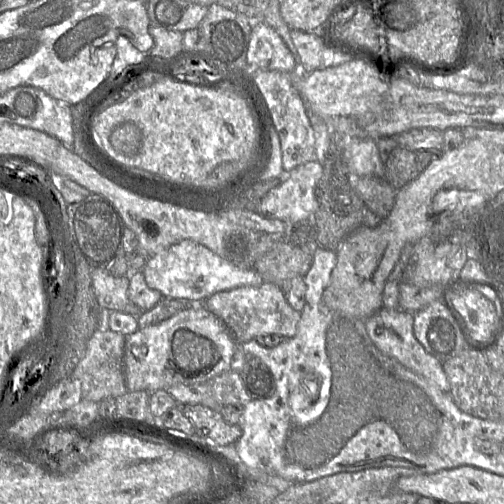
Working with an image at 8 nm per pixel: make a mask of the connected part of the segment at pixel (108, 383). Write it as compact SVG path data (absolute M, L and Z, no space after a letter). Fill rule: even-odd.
M100 309L98 327L88 342L82 359L72 372L73 379L81 383L82 399L99 403L106 398L118 398L128 390L124 378L124 348L126 337L109 329L111 311Z

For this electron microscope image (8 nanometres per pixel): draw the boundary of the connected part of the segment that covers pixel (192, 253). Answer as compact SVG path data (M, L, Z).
M182 240L150 256L144 266L143 275L149 288L159 291L164 298L187 299L204 302L211 295L243 286L259 286L264 280L254 268L240 268L218 256L207 247L191 240Z

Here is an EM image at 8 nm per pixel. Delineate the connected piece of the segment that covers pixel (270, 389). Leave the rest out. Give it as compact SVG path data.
M244 354L240 377L252 399L264 400L275 392L275 382L270 370L254 355Z

